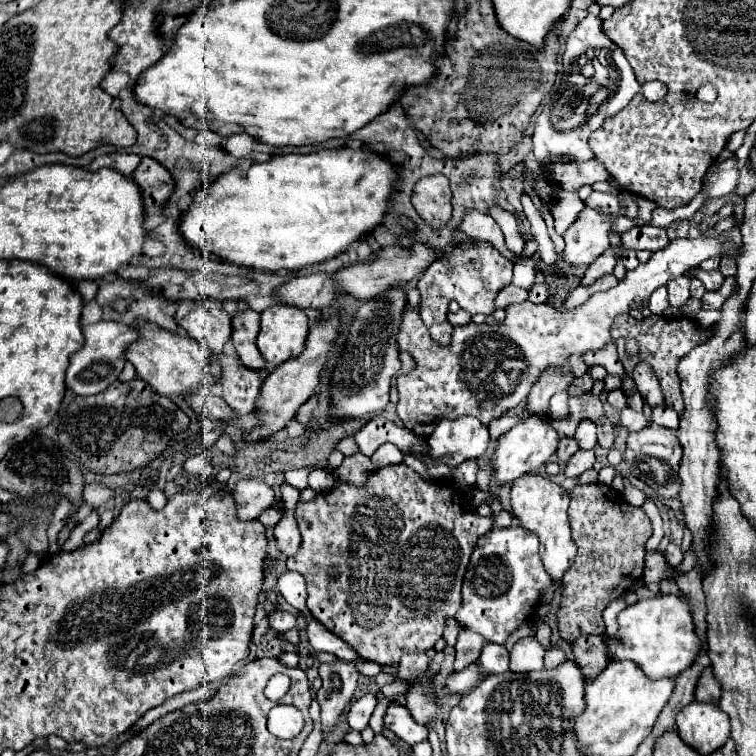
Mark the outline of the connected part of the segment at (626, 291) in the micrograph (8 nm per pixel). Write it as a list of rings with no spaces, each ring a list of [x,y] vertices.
[[[727,235],[699,239],[677,237],[669,243],[669,247],[653,253],[645,265],[627,271],[627,277],[619,281],[617,287],[591,295],[587,303],[573,311],[559,311],[551,303],[511,303],[505,307],[505,319],[499,325],[471,321],[455,327],[449,347],[441,347],[431,341],[417,309],[409,311],[403,315],[397,345],[415,359],[415,369],[397,377],[397,415],[405,427],[413,429],[421,437],[429,437],[441,419],[457,419],[461,415],[473,415],[487,425],[491,419],[519,407],[527,399],[531,387],[539,381],[541,373],[549,367],[561,369],[575,353],[581,355],[603,349],[609,343],[609,327],[615,315],[629,313],[635,307],[635,299],[639,299],[639,311],[647,317],[649,309],[643,301],[649,299],[655,289],[715,255],[737,259],[741,253],[739,249],[741,243],[735,243]]]

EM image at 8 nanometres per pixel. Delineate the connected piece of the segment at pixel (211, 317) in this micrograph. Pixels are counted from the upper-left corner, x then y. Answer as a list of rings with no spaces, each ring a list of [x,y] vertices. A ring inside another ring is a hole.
[[[205,299],[177,301],[177,325],[201,345],[209,349],[211,355],[223,351],[223,345],[231,339],[231,317],[223,311],[223,301]]]

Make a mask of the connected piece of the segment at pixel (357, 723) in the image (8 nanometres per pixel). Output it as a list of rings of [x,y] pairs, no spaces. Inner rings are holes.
[[[367,693],[367,695],[363,695],[359,701],[355,701],[353,707],[351,707],[351,711],[349,711],[349,715],[347,715],[349,725],[351,725],[355,731],[361,733],[361,731],[369,725],[369,717],[371,717],[375,705],[377,705],[377,699],[375,699],[373,693]]]

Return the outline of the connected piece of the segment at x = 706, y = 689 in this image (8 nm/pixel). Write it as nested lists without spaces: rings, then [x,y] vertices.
[[[707,667],[707,671],[701,673],[699,685],[697,685],[697,691],[695,691],[695,699],[703,701],[703,703],[713,703],[713,705],[719,703],[721,685],[717,685],[717,679],[715,679],[711,667]]]

